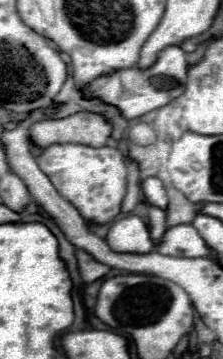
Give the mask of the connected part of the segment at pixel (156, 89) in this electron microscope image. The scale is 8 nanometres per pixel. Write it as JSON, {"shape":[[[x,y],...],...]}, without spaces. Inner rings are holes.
{"shape":[[[167,47],[165,51],[161,51],[161,55],[157,55],[157,63],[153,63],[153,67],[149,67],[149,69],[129,67],[129,69],[99,75],[87,87],[83,87],[81,93],[85,99],[99,99],[107,105],[117,107],[125,119],[139,119],[163,105],[167,105],[175,97],[179,97],[185,89],[185,81],[187,81],[185,51],[181,47]]]}

